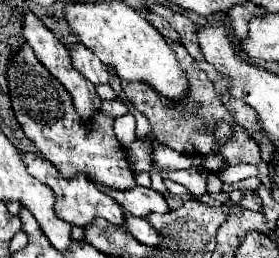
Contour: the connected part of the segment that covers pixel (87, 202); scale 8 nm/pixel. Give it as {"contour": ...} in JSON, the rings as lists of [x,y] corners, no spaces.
{"contour":[[[23,152],[23,162],[25,162],[29,174],[33,174],[37,180],[41,180],[41,182],[45,182],[47,186],[51,186],[51,190],[53,190],[55,196],[57,196],[55,212],[57,212],[57,216],[61,216],[65,222],[83,228],[83,226],[87,226],[95,216],[101,216],[101,218],[105,218],[107,222],[111,222],[111,224],[115,224],[115,226],[123,226],[123,210],[121,210],[121,206],[119,206],[111,196],[107,196],[105,192],[97,190],[97,186],[95,186],[87,176],[77,174],[77,176],[65,180],[65,178],[61,176],[61,172],[57,172],[57,168],[53,168],[53,164],[49,164],[47,160],[43,160],[41,156],[37,156],[37,154],[33,154],[33,152]]]}

